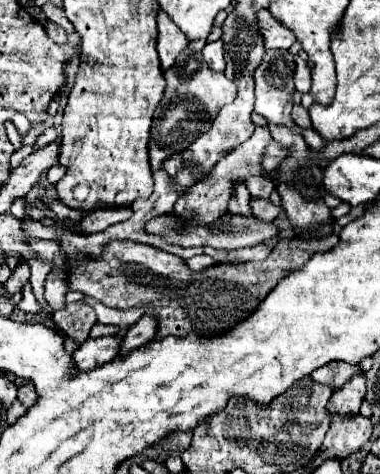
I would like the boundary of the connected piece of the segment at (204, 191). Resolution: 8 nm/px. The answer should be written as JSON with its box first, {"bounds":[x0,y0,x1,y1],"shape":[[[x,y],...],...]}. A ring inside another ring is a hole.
{"bounds":[172,127,272,225],"shape":[[[256,127],[254,135],[246,143],[238,145],[234,151],[230,151],[230,155],[220,159],[220,163],[212,169],[212,173],[204,181],[196,183],[186,195],[182,195],[178,199],[178,203],[174,205],[172,215],[178,215],[178,219],[198,219],[198,223],[208,225],[214,219],[218,219],[222,213],[226,213],[230,195],[232,195],[238,179],[246,181],[250,175],[266,175],[266,171],[260,167],[260,157],[262,157],[262,151],[266,149],[266,145],[270,141],[272,141],[270,131],[266,127]]]}

